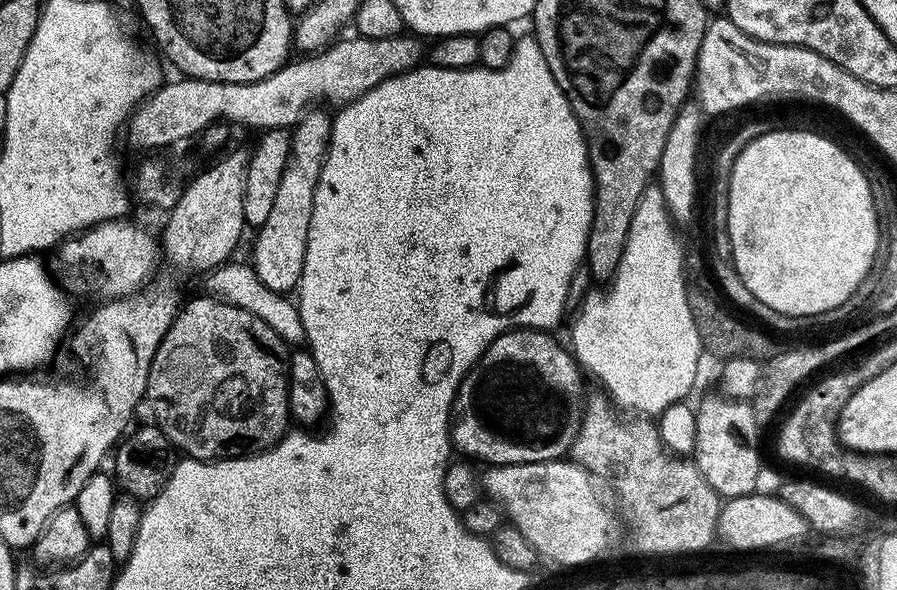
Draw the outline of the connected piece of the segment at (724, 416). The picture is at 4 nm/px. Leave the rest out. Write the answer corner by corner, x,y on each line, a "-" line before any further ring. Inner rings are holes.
720,394
708,396
696,413
696,469
710,482
721,498
751,496
760,480
760,452
748,432
756,432
754,410
751,403
730,400

